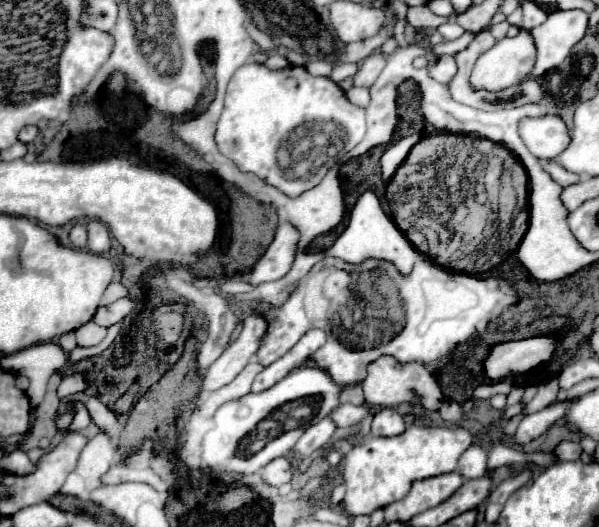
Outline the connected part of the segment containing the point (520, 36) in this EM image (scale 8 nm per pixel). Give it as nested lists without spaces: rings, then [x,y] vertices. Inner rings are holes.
[[[520,28],[520,32],[512,38],[504,36],[498,40],[488,52],[484,52],[470,76],[470,82],[474,88],[486,88],[486,90],[504,90],[512,84],[518,84],[526,80],[526,76],[532,72],[532,66],[536,64],[536,44],[532,42],[532,34],[526,28]]]

